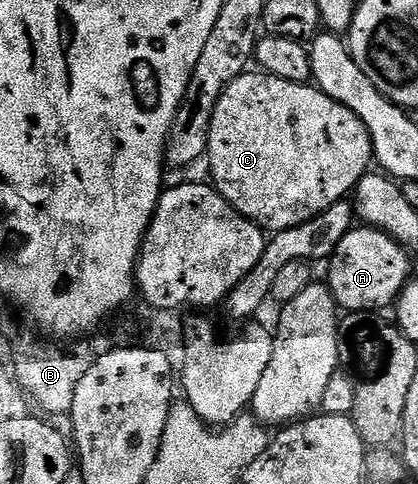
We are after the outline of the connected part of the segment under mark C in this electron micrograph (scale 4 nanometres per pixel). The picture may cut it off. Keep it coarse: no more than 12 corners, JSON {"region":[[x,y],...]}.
{"region":[[242,74],[205,162],[233,209],[297,228],[372,169],[318,86]]}

